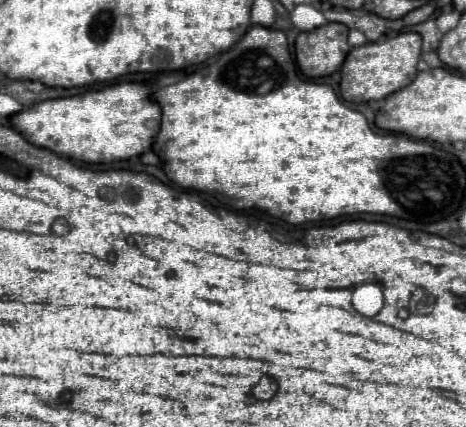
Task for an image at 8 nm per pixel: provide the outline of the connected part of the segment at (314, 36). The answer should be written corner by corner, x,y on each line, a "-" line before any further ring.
328,22
316,30
302,32
296,38
294,52
304,76
320,78
334,74
350,52
348,26
342,26
340,22

